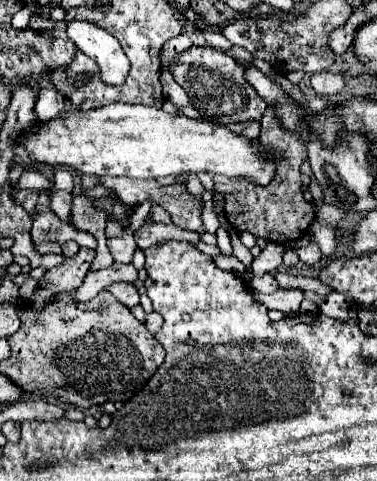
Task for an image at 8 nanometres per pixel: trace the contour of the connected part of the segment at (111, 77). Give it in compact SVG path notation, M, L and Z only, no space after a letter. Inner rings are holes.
M74 20L66 24L66 34L78 42L78 48L84 54L90 54L90 58L96 60L100 66L100 78L106 80L106 84L124 84L130 62L128 56L124 56L120 42L108 30L102 30L92 22Z

